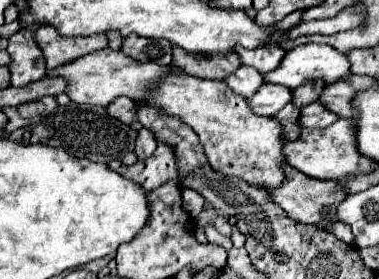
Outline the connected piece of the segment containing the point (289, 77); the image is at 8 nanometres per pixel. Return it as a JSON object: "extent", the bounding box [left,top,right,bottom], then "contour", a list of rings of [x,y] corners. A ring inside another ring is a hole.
{"extent":[262,44,350,90],"contour":[[[300,44],[294,50],[286,52],[278,68],[262,74],[262,78],[266,84],[280,84],[280,86],[286,86],[288,90],[294,90],[306,80],[322,78],[324,82],[336,82],[338,78],[348,78],[348,74],[350,74],[350,66],[348,66],[346,54],[338,54],[338,50],[326,44]]]}

